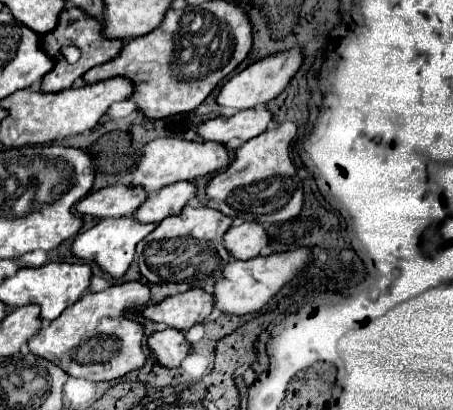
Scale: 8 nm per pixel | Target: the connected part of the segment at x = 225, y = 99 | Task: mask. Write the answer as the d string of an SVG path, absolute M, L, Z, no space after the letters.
M291 47L287 51L281 51L281 53L275 53L275 55L269 55L269 57L263 57L259 61L255 61L253 65L245 67L241 73L237 73L235 77L231 77L219 97L217 97L217 103L221 107L227 107L227 109L251 109L255 105L265 105L267 101L275 99L287 85L289 81L295 77L295 73L301 69L303 65L303 49L301 47Z

